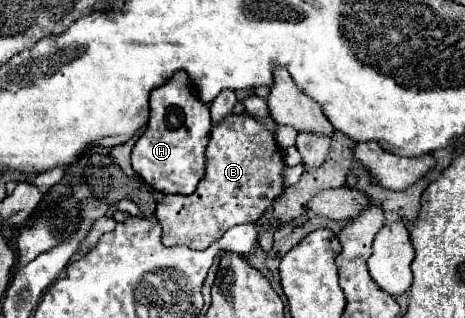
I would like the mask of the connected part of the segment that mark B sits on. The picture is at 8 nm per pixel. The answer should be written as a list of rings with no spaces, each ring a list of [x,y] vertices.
[[[230,114],[222,122],[214,122],[210,130],[210,144],[206,148],[206,176],[198,188],[188,196],[166,194],[156,206],[156,218],[162,226],[162,244],[178,246],[184,244],[192,250],[204,250],[212,242],[220,240],[222,234],[236,224],[258,224],[266,208],[284,192],[284,160],[270,128],[254,118],[252,114]]]

